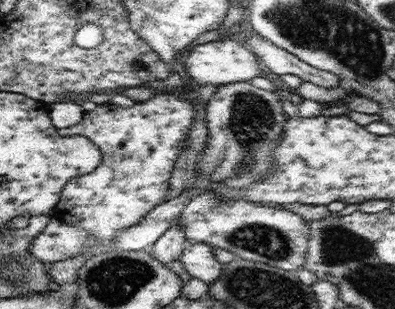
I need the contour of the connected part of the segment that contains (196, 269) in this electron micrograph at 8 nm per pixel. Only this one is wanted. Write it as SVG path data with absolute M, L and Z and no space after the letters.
M187 241L180 258L192 278L199 278L208 285L219 277L222 268L213 247L205 242Z

